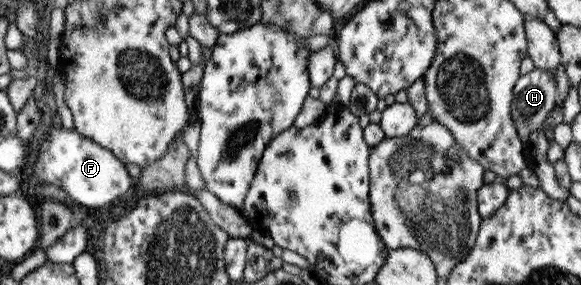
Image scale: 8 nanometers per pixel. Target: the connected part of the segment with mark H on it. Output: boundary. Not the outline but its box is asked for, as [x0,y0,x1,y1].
[510,68,557,131]

